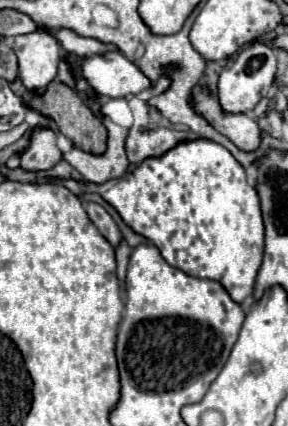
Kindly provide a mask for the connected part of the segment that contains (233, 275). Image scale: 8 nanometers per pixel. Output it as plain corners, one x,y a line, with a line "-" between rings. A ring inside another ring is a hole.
193,139
193,141
179,141
173,149
169,149
167,153
163,153
161,157
149,157
145,159
141,165
137,165
133,171
129,171
127,175
119,177
119,179
111,179
111,181
105,181
101,185
97,183
89,183
89,181
77,181
77,179
61,179
61,183
73,191
77,197
81,197
85,191
91,193
91,191
97,191
109,205
113,205
117,209
117,213
121,215
121,219
139,235
147,237
153,245
157,245
157,249
163,253
163,259
171,265
171,267
177,267
181,271
185,271
187,275
193,275
193,277
199,277
199,279
211,279
211,281
219,281
227,293
231,295
233,301
241,303
245,297
253,295
253,289
255,289
255,277
257,277
257,271
259,271
259,265
261,265
261,259
263,259
264,253
264,224
262,219
262,212
260,207
260,199
255,189
255,185
249,185
247,179
245,179
245,169
241,167
241,163
219,143
211,141
211,139

